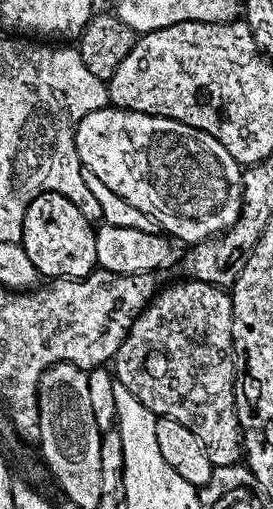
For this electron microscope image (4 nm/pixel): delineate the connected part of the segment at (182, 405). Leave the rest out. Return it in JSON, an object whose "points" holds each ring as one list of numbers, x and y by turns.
{"points":[[179,279,159,290,134,319,114,358,119,388,130,391,157,418,169,417,194,431,213,467,241,460,244,440,234,403,232,298,219,285]]}

